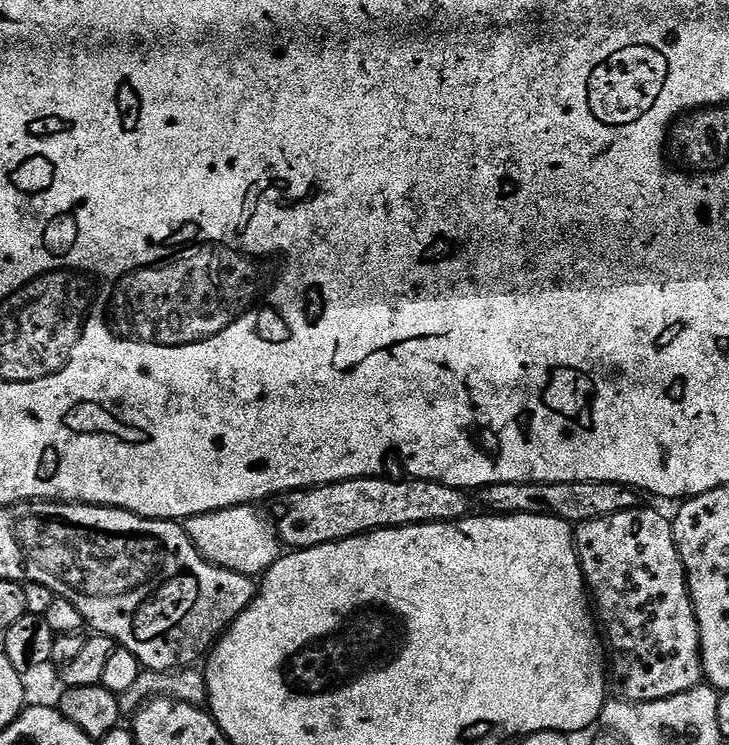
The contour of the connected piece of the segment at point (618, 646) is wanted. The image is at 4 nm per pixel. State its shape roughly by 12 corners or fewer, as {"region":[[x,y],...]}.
{"region":[[671,519],[574,532],[629,704],[704,680]]}

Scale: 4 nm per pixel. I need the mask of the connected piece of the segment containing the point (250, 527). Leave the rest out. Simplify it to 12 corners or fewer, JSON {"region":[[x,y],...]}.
{"region":[[255,507],[198,514],[184,532],[209,564],[260,578],[280,559]]}

